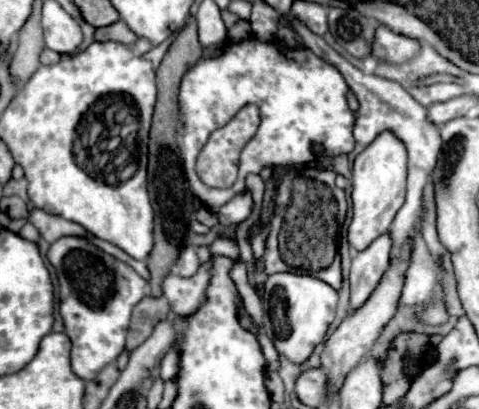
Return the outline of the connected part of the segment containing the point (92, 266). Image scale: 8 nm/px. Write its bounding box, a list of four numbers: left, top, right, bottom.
[47,237,149,381]

